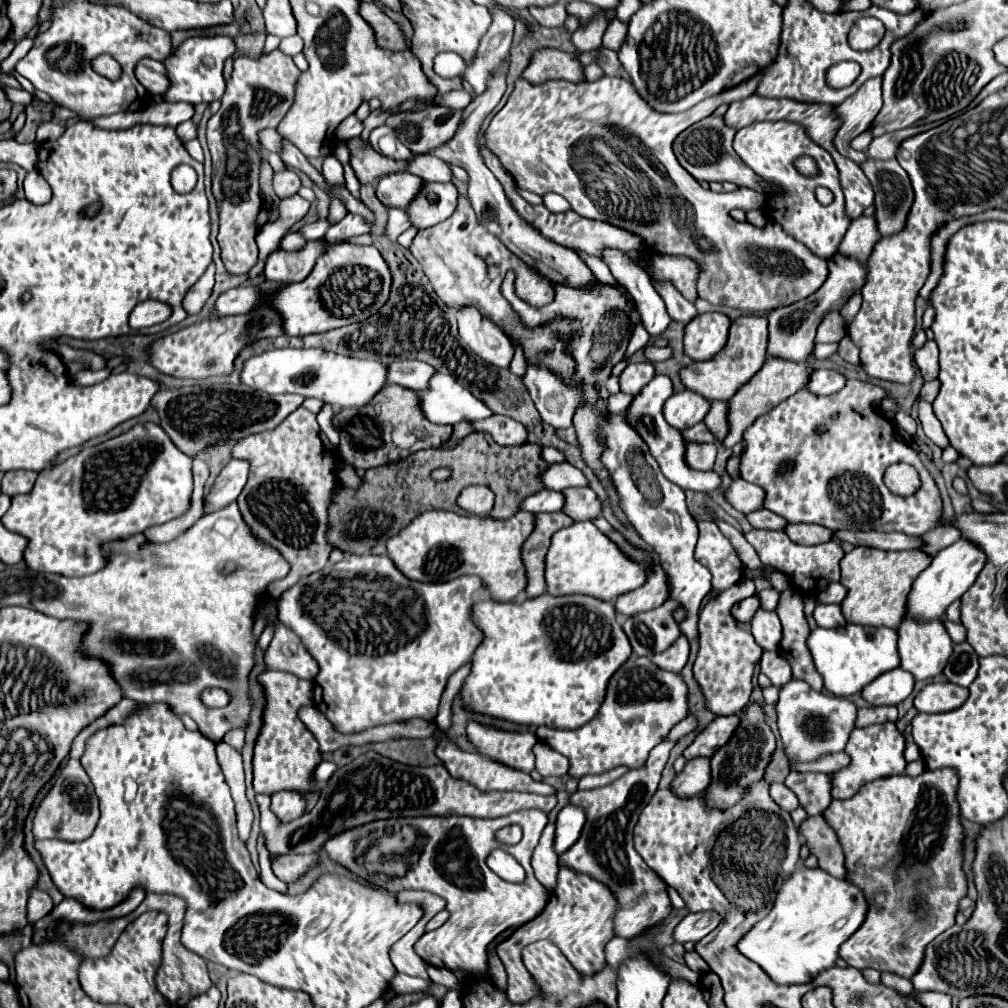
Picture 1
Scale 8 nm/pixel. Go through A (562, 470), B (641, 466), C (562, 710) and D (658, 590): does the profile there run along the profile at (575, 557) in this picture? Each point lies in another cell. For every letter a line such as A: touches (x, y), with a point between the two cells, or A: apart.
A: apart
B: apart
C: touches (581, 594)
D: touches (636, 588)

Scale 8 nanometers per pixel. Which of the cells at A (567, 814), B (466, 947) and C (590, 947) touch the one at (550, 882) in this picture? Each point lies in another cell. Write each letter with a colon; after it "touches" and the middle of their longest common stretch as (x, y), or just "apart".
A: touches (553, 839)
B: touches (532, 866)
C: touches (556, 880)

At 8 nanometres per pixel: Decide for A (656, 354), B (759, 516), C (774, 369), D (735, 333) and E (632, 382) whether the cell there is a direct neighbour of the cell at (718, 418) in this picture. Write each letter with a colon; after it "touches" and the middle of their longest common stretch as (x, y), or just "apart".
A: apart
B: apart
C: touches (726, 421)
D: touches (719, 400)
E: apart

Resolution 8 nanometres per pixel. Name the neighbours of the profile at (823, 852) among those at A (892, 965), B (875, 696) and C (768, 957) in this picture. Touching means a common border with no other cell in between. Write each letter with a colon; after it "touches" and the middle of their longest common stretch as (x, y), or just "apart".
A: touches (838, 843)
B: apart
C: touches (830, 873)

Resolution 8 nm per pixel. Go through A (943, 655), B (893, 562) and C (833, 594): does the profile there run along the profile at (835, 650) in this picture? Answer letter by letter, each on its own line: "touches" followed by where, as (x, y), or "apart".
A: touches (897, 647)
B: touches (871, 626)
C: apart

